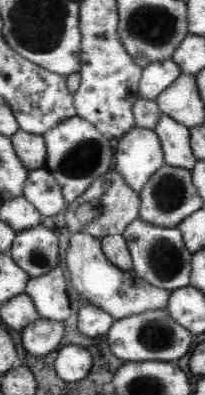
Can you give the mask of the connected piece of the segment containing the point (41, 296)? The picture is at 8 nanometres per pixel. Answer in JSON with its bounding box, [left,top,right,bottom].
[24,265,69,321]

